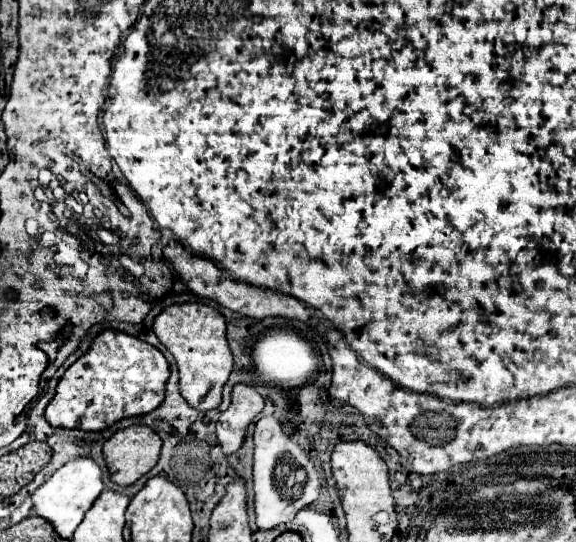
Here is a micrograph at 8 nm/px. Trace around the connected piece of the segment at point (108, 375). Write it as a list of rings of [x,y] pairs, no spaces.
[[[107,329],[99,333],[89,351],[65,371],[55,397],[45,409],[45,419],[51,427],[103,431],[115,421],[147,415],[157,409],[165,399],[167,379],[169,363],[159,349],[133,335]]]

